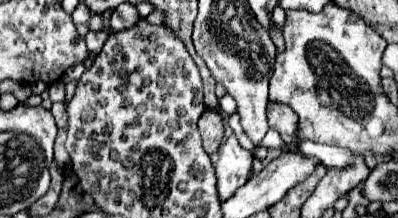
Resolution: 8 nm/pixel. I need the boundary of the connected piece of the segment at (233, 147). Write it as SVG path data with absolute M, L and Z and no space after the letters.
M233 134L221 142L217 160L213 162L221 202L231 198L237 192L237 188L241 188L249 180L251 164L253 164L251 152L241 148Z

